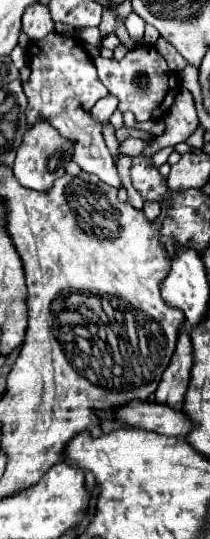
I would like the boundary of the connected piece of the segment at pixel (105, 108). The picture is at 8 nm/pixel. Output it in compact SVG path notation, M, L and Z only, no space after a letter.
M107 95L107 97L103 97L103 99L91 109L91 115L93 115L95 119L99 119L101 123L105 123L105 121L109 121L111 113L117 109L117 103L119 103L117 97Z

